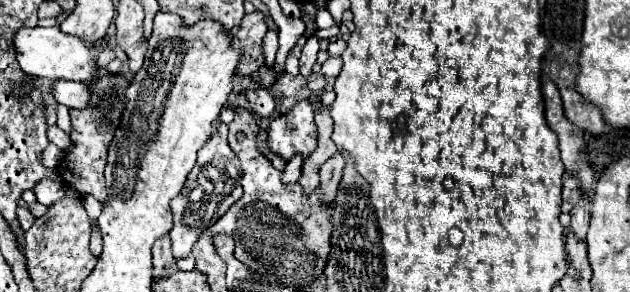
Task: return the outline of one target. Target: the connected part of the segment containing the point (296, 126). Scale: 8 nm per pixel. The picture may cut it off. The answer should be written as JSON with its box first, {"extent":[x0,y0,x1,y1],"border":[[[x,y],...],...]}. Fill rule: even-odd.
{"extent":[267,98,323,162],"border":[[[309,98],[297,102],[285,114],[271,120],[267,128],[269,150],[289,162],[295,154],[301,154],[303,160],[317,148],[317,126],[315,114],[323,110],[321,102],[313,104]]]}

